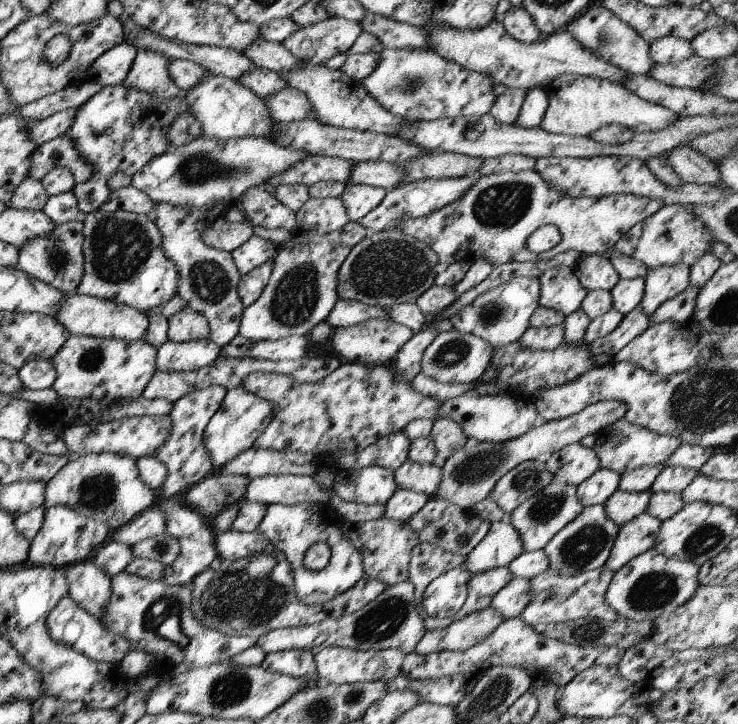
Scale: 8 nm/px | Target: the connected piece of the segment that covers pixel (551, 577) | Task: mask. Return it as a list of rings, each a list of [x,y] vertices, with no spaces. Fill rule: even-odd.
[[[604,566],[590,570],[589,572],[579,572],[573,576],[561,576],[555,570],[547,567],[541,574],[535,578],[529,579],[529,588],[531,588],[531,600],[523,608],[523,612],[518,616],[527,622],[529,626],[537,624],[553,624],[558,622],[574,621],[577,619],[598,619],[604,622],[613,622],[618,614],[611,610],[605,602],[605,590],[614,572],[609,572]]]

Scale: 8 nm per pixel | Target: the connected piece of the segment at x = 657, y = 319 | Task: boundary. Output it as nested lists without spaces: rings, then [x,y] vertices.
[[[688,285],[683,292],[673,296],[669,300],[663,301],[655,312],[649,316],[649,324],[661,324],[661,322],[680,322],[690,320],[693,314],[696,294],[698,289]]]

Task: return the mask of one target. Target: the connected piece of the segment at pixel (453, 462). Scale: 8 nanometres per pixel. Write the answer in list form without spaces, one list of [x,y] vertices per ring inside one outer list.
[[[617,400],[597,401],[583,407],[568,417],[546,421],[537,427],[531,427],[520,437],[502,443],[479,442],[475,446],[465,446],[453,450],[451,456],[441,466],[441,480],[437,484],[437,490],[433,498],[455,504],[464,512],[471,510],[474,504],[481,502],[489,496],[491,489],[495,486],[497,478],[505,472],[517,466],[519,462],[531,460],[539,454],[557,452],[567,444],[575,443],[586,434],[595,434],[599,429],[613,424],[624,416],[626,411],[623,402]]]

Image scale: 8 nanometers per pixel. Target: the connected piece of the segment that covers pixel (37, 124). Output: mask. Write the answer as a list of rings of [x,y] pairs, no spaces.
[[[75,108],[55,112],[51,116],[47,116],[47,118],[41,118],[41,120],[25,118],[27,138],[33,144],[41,146],[44,142],[49,142],[49,140],[67,133],[71,122],[73,122],[73,116],[75,116]]]

